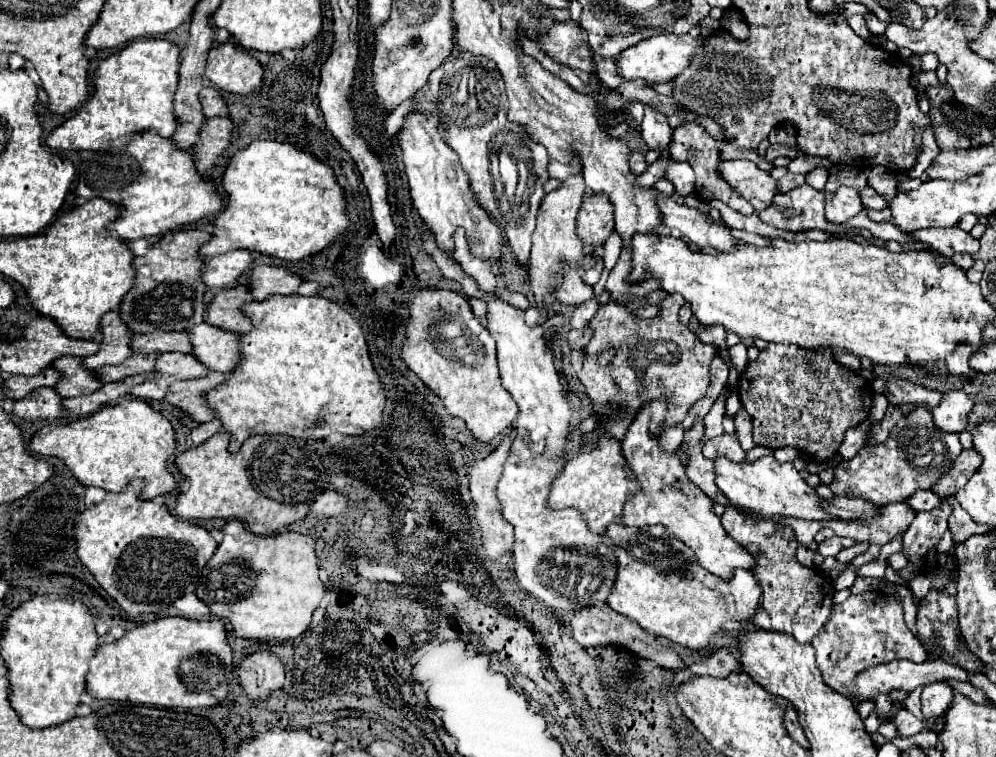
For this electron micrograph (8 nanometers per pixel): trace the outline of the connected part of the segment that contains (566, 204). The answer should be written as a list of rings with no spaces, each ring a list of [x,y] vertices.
[[[576,174],[576,176],[568,176],[566,180],[562,180],[560,188],[552,190],[550,194],[542,198],[542,204],[536,216],[536,230],[532,234],[532,252],[530,252],[530,268],[528,268],[534,298],[538,306],[548,306],[554,300],[550,292],[560,282],[560,262],[564,260],[572,266],[572,262],[582,262],[584,258],[582,242],[578,240],[574,232],[576,214],[580,210],[580,202],[584,200],[584,194],[586,194],[586,186],[582,180],[582,174]]]

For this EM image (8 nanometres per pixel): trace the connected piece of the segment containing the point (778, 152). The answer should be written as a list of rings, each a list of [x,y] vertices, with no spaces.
[[[770,145],[770,147],[767,149],[766,156],[763,159],[771,162],[780,156],[787,156],[790,159],[795,159],[798,154],[796,149],[792,149],[784,145]]]

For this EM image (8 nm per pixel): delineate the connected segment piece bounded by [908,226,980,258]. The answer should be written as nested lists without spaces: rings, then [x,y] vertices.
[[[952,226],[952,228],[932,228],[932,230],[916,230],[912,234],[908,234],[912,240],[920,240],[930,244],[940,256],[950,258],[950,254],[956,252],[968,252],[974,254],[980,244],[978,240],[974,240],[968,232]]]

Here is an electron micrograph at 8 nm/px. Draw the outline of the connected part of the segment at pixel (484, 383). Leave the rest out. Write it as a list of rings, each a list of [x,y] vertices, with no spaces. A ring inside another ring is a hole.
[[[436,288],[416,292],[410,302],[410,318],[400,358],[442,400],[448,414],[464,420],[478,442],[490,444],[514,424],[518,410],[500,382],[496,362],[480,364],[478,352],[496,356],[496,344],[480,320],[474,318],[462,294]]]

